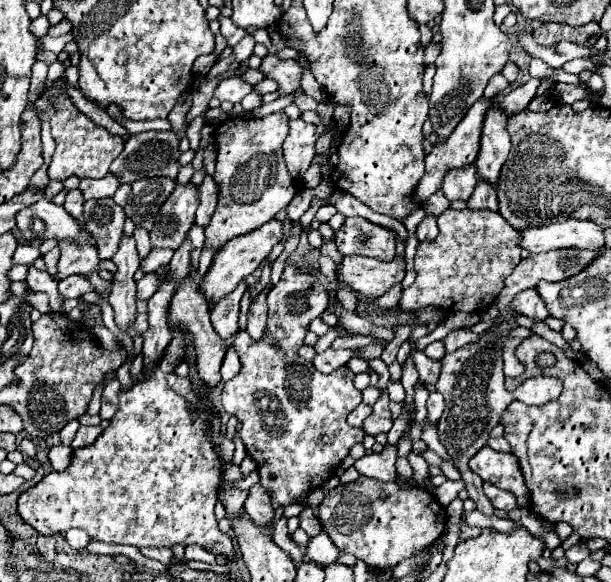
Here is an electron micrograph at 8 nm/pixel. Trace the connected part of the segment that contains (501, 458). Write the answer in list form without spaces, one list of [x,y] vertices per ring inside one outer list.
[[[482,447],[472,459],[470,469],[482,477],[482,481],[496,485],[498,489],[510,491],[516,497],[518,507],[526,507],[528,489],[518,467],[518,459],[512,453],[498,453],[490,447]]]

